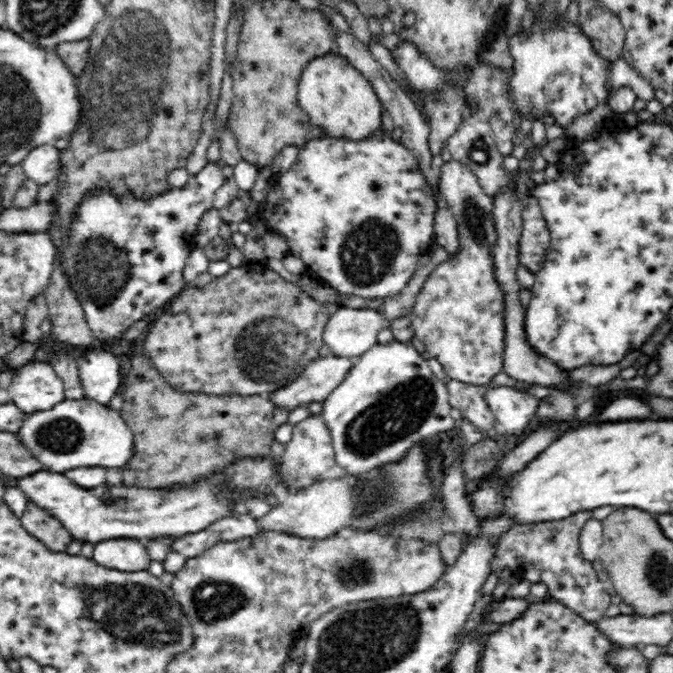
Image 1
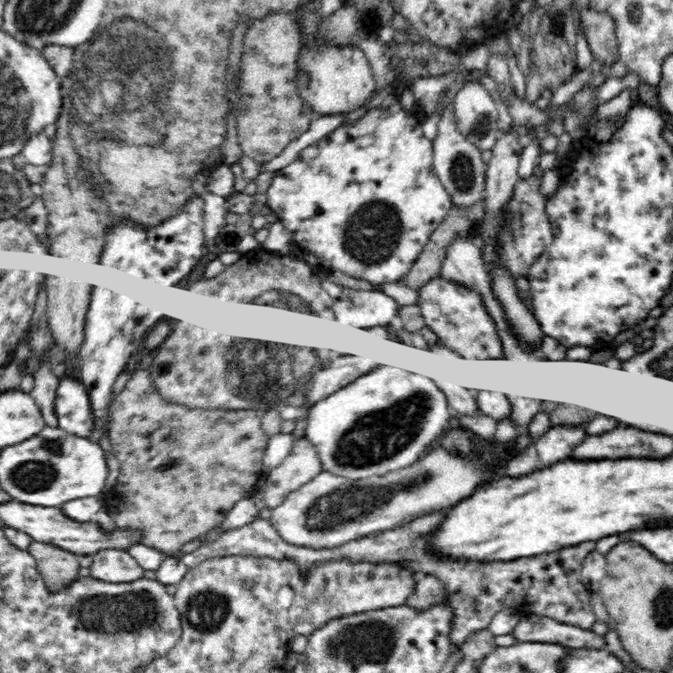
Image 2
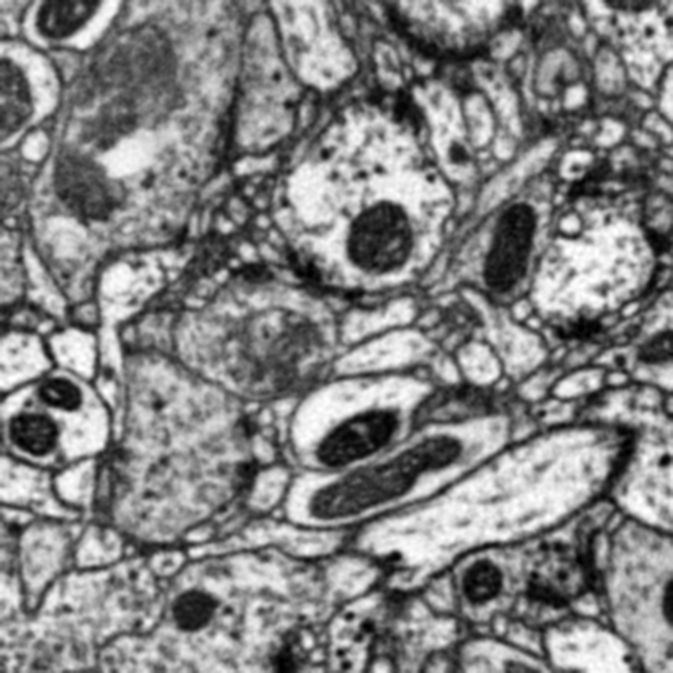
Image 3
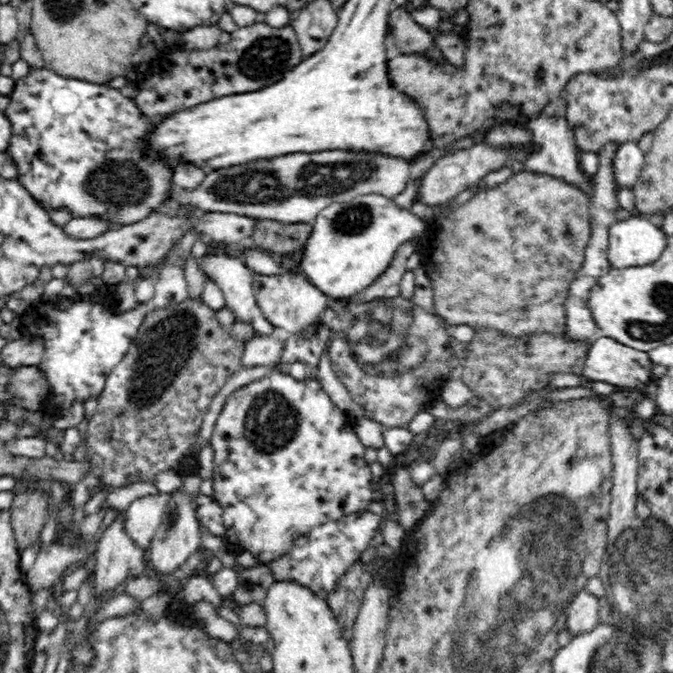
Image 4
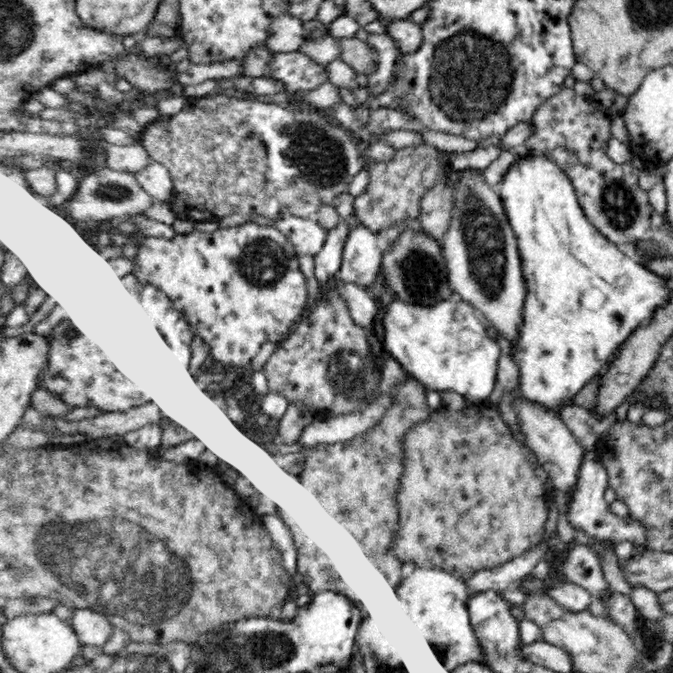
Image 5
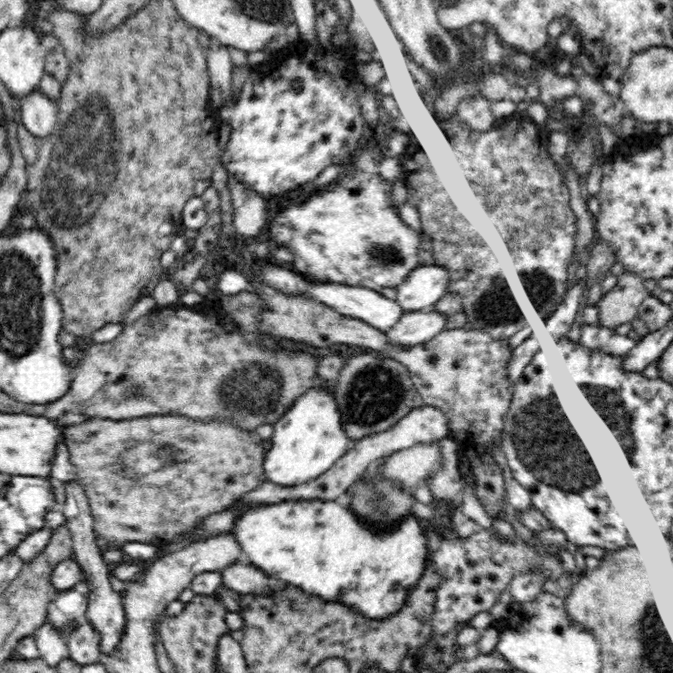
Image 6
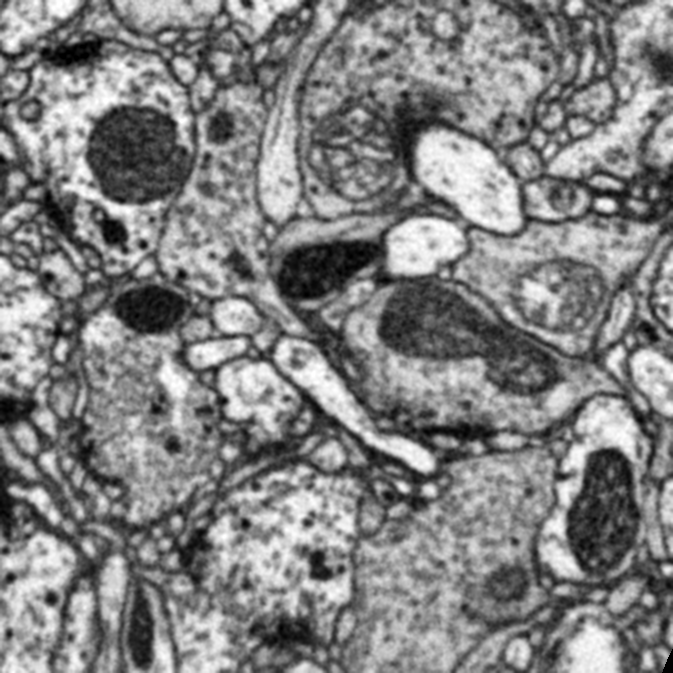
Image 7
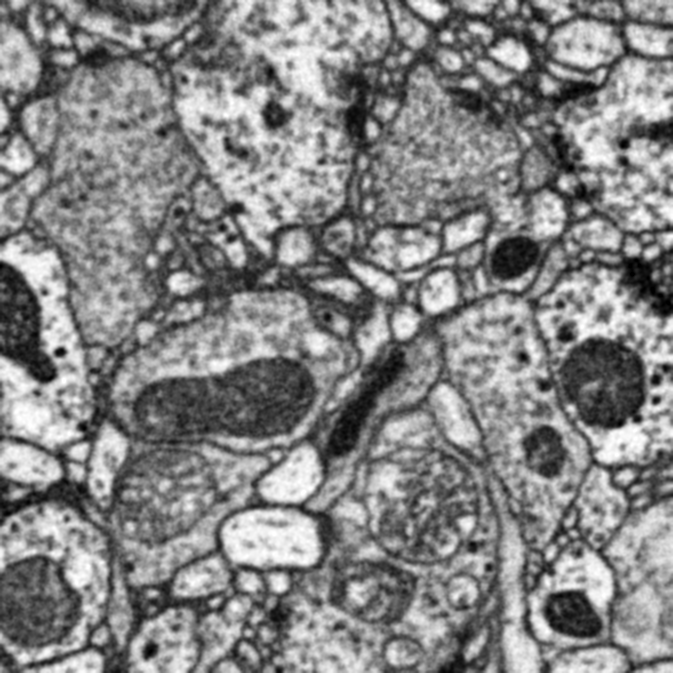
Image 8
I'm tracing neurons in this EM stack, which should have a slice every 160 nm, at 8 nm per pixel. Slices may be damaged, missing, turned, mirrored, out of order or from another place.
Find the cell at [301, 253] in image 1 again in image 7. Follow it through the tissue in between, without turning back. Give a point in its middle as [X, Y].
[253, 394]

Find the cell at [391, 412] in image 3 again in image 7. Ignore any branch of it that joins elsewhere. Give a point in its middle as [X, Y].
[416, 246]

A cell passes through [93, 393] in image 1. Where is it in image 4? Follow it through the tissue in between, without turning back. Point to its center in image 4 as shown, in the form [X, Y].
[609, 361]

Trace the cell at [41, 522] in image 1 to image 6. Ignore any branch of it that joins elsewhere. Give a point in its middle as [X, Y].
[17, 615]

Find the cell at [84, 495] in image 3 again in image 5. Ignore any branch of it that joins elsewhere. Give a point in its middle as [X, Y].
[492, 617]

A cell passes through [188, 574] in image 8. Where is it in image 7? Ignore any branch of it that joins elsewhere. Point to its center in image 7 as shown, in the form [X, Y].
[548, 199]

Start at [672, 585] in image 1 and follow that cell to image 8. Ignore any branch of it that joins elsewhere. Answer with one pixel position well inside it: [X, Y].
[661, 554]

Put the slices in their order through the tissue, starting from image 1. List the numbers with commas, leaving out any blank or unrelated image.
1, 2, 3, 4, 5, 6, 7, 8

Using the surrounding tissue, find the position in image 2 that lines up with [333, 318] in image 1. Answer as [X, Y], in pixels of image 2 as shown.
[332, 304]

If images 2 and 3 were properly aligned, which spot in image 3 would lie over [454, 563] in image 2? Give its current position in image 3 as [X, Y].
[466, 535]

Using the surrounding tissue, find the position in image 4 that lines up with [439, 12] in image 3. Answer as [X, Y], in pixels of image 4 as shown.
[159, 624]

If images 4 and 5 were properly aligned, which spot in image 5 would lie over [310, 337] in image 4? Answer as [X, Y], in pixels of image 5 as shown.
[337, 300]

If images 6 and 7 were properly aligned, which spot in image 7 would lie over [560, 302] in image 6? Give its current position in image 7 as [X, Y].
[118, 288]

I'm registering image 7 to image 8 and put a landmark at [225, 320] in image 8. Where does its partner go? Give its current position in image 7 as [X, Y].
[422, 409]

